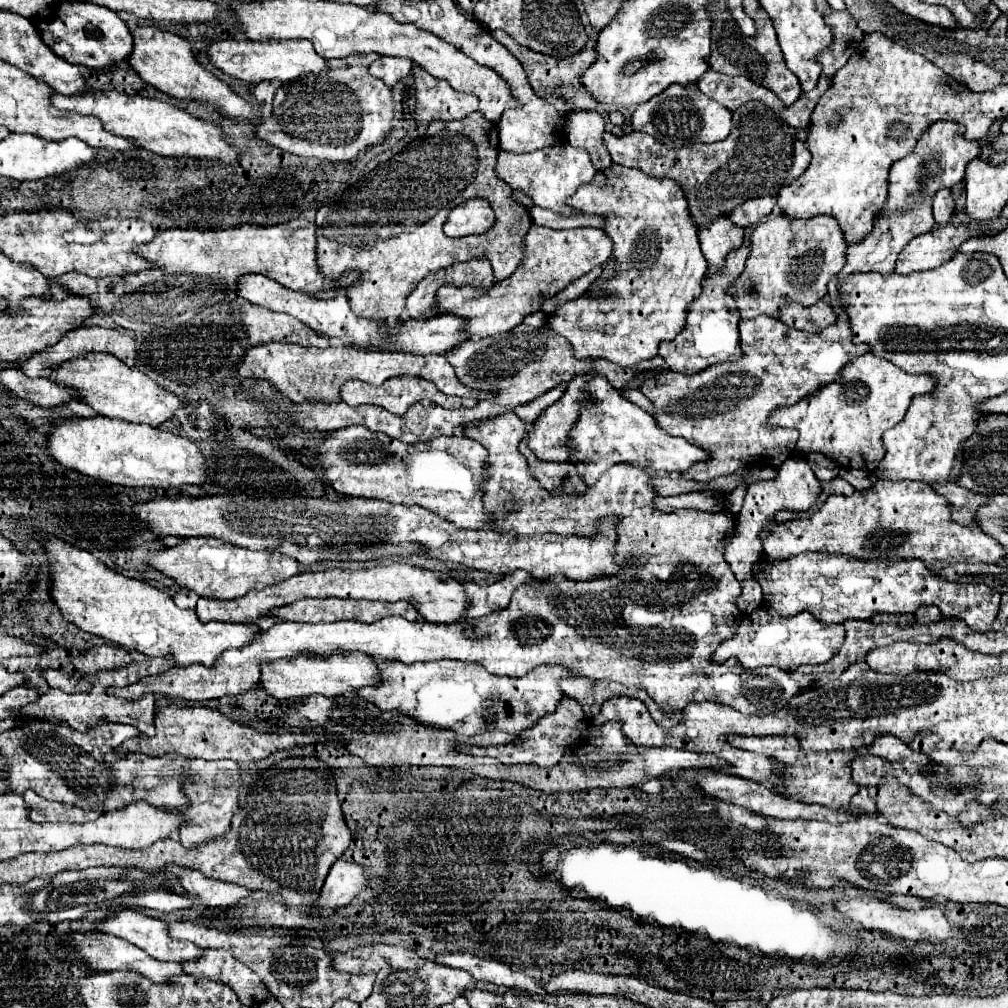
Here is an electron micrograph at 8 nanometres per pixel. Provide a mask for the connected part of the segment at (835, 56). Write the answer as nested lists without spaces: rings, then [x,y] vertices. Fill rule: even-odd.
[[[844,11],[844,13],[830,13],[826,17],[826,23],[834,31],[834,43],[830,49],[818,55],[818,61],[822,65],[822,73],[828,77],[834,77],[834,73],[848,63],[850,55],[858,49],[860,41],[864,39],[864,33],[858,29],[854,17]]]

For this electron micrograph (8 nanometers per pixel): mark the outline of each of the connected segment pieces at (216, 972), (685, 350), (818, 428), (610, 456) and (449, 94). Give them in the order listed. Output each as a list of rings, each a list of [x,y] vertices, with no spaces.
[[[204,949],[204,957],[198,957],[196,961],[184,961],[182,965],[184,973],[192,977],[210,977],[222,981],[248,1007],[256,1007],[256,1003],[268,997],[268,989],[262,985],[256,973],[252,973],[252,969],[236,961],[236,957],[224,949]]]
[[[742,245],[740,249],[734,249],[732,255],[726,257],[724,269],[720,273],[712,273],[706,269],[704,281],[702,281],[702,295],[688,305],[688,315],[686,315],[686,325],[680,335],[676,335],[674,341],[664,341],[660,343],[658,355],[666,361],[666,367],[670,371],[694,375],[704,371],[710,365],[722,363],[722,361],[736,361],[742,355],[740,341],[738,341],[738,321],[740,313],[736,309],[736,299],[726,293],[726,289],[740,277],[744,271],[746,259],[750,255],[750,247]]]
[[[866,353],[862,357],[856,357],[856,361],[850,361],[842,369],[838,381],[832,381],[832,383],[824,385],[814,395],[804,397],[796,405],[774,409],[770,413],[770,417],[768,417],[768,425],[772,425],[772,427],[792,427],[792,429],[798,429],[800,437],[798,437],[796,449],[800,453],[810,453],[810,451],[812,453],[822,453],[822,455],[838,461],[842,467],[874,471],[876,465],[884,457],[882,433],[904,419],[906,409],[908,409],[908,405],[910,405],[916,393],[918,395],[930,393],[934,389],[934,385],[936,383],[932,381],[930,375],[910,375],[910,373],[898,369],[896,365],[892,365],[886,359],[876,357],[872,353]]]
[[[596,375],[584,385],[584,399],[580,407],[580,417],[576,425],[570,429],[570,457],[568,463],[576,465],[578,477],[586,485],[594,485],[598,477],[616,463],[632,463],[640,465],[640,469],[652,471],[686,471],[698,461],[706,461],[708,453],[696,445],[690,445],[682,437],[670,437],[664,433],[650,413],[630,403],[610,387],[610,383]]]
[[[420,65],[412,67],[416,89],[414,121],[430,125],[432,121],[464,119],[478,107],[478,97],[452,89],[446,81],[432,79]]]

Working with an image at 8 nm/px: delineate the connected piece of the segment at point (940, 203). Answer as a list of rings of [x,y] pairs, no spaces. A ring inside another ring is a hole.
[[[938,189],[932,201],[932,213],[936,223],[948,223],[954,213],[954,199],[950,189]]]

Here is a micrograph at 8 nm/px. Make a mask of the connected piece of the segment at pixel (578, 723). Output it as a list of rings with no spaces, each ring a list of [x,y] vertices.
[[[562,697],[560,705],[556,707],[554,713],[548,717],[542,717],[532,725],[532,729],[524,729],[524,733],[518,735],[518,743],[508,743],[508,745],[496,745],[496,747],[458,747],[460,751],[466,749],[466,753],[472,755],[488,755],[496,757],[504,765],[522,765],[522,763],[536,763],[540,767],[552,767],[560,761],[560,757],[566,753],[568,745],[572,745],[582,731],[588,727],[588,719],[584,717],[584,711],[580,709],[578,701],[572,701],[572,697]]]

